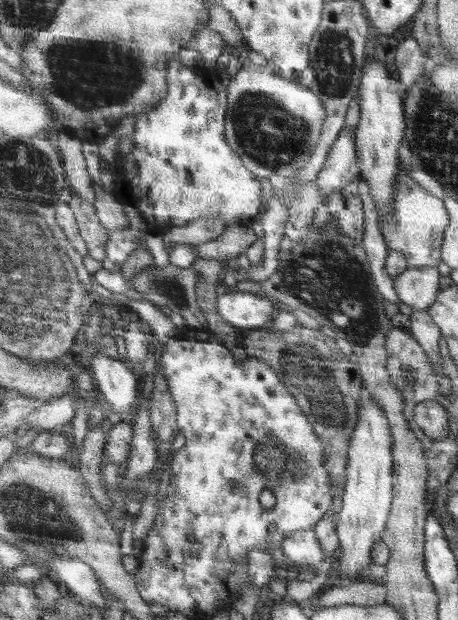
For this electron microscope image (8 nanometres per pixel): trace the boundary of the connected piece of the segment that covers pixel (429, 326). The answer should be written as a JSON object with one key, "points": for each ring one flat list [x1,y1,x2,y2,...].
{"points":[[412,310,410,314,411,332,416,342,422,347,425,354,428,355,434,366,440,364,439,340,441,330,437,324,431,319,429,311]]}

